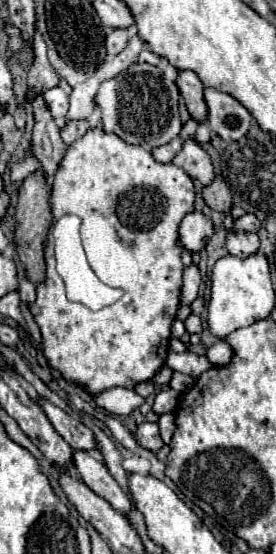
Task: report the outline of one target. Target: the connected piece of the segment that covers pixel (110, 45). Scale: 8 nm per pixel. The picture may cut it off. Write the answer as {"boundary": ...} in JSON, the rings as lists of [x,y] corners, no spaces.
{"boundary":[[[113,29],[107,33],[107,39],[105,39],[105,49],[109,55],[117,55],[125,49],[127,45],[127,31],[125,29]]]}

